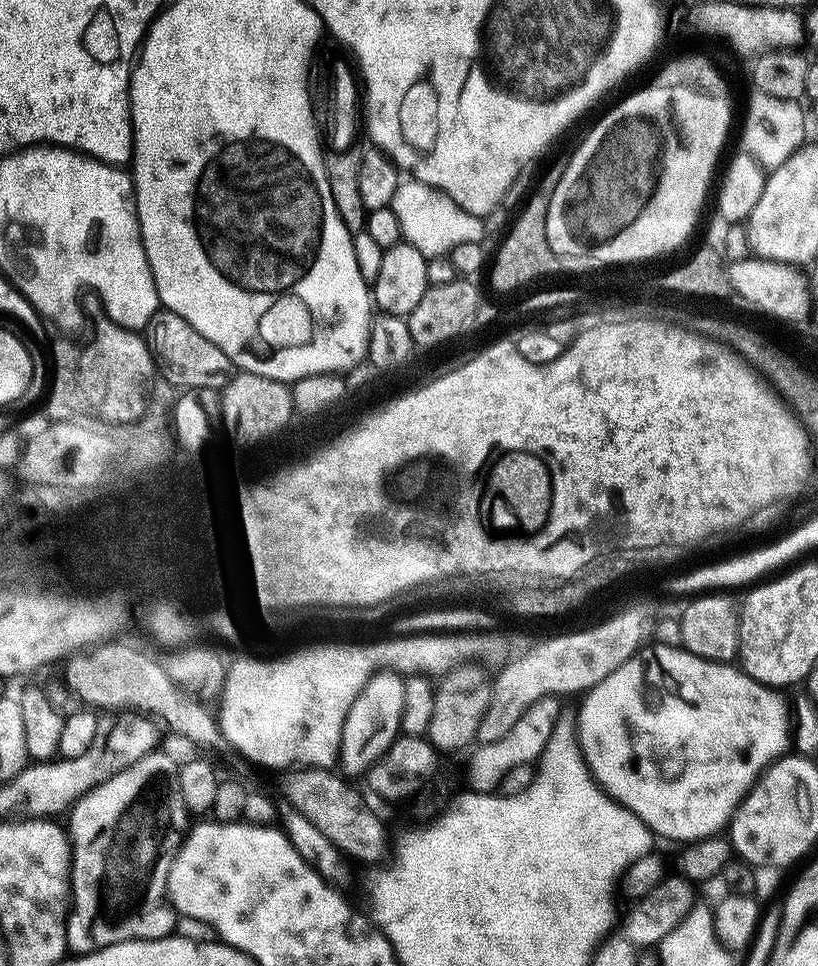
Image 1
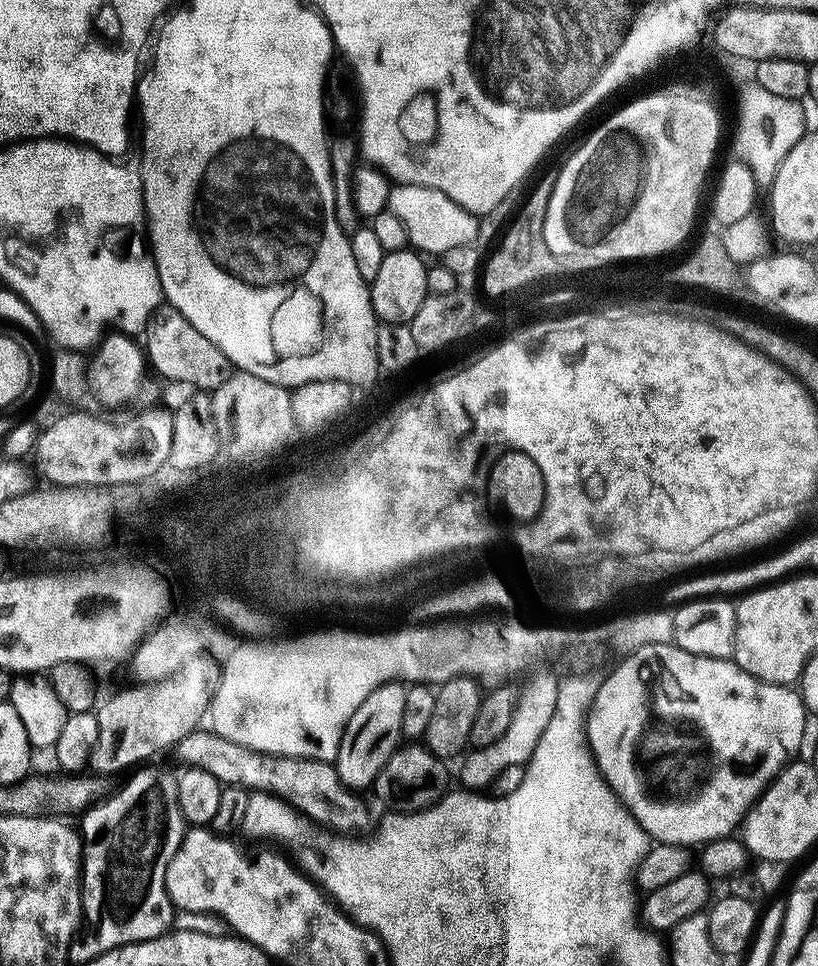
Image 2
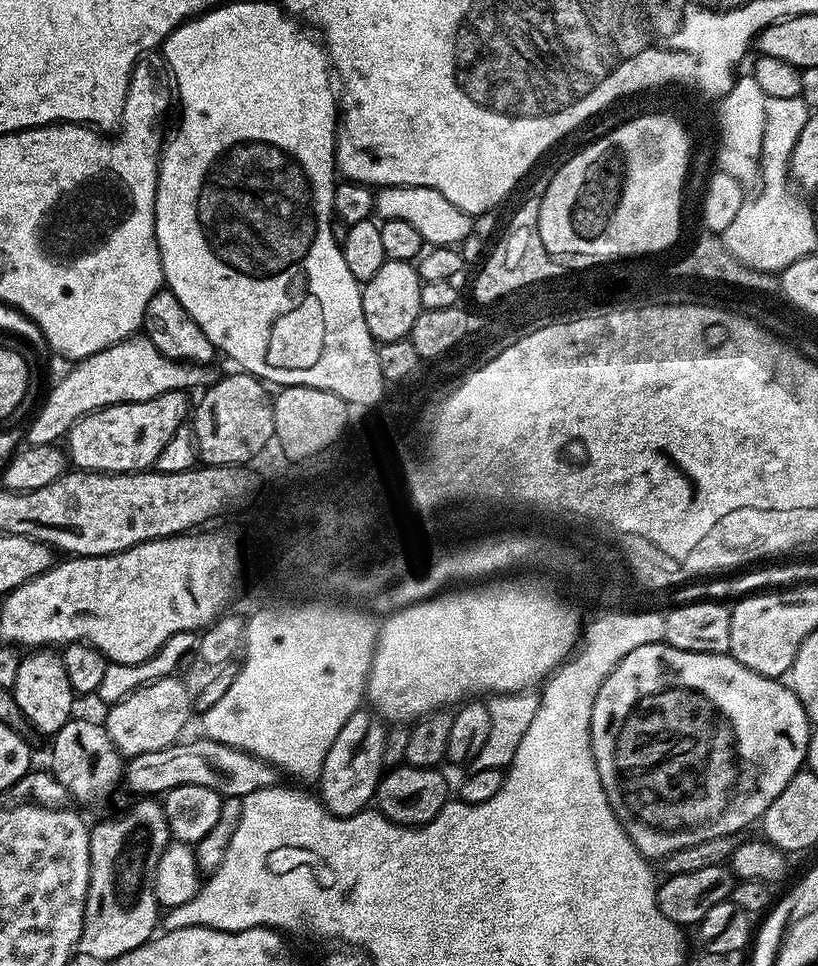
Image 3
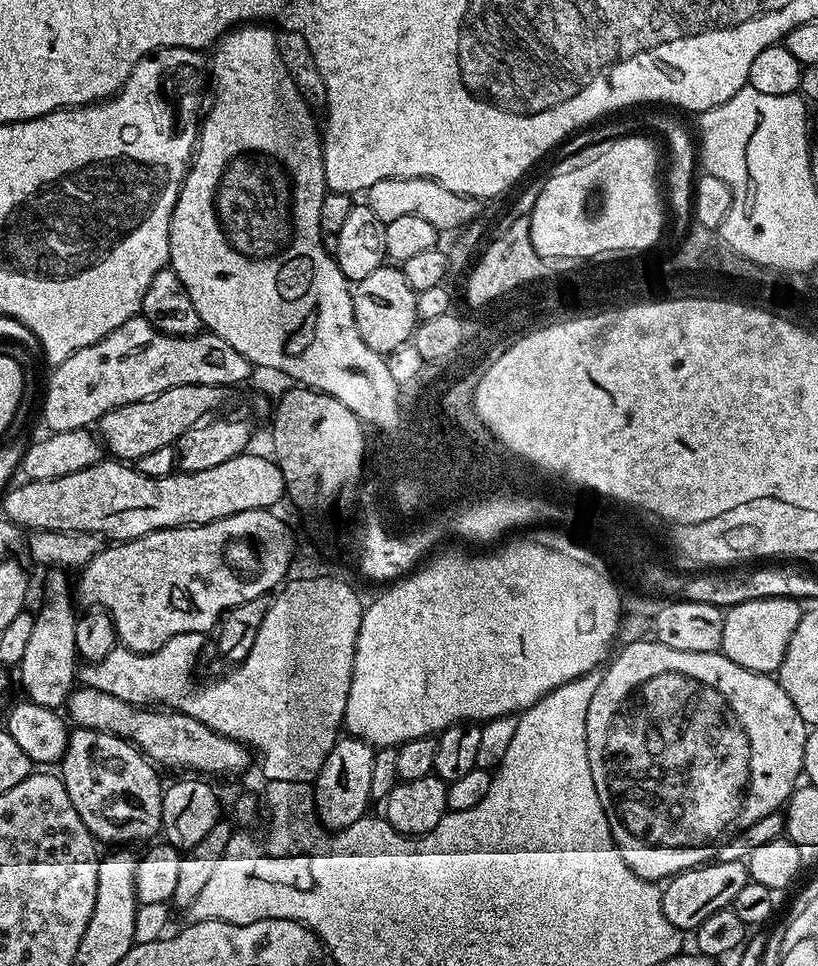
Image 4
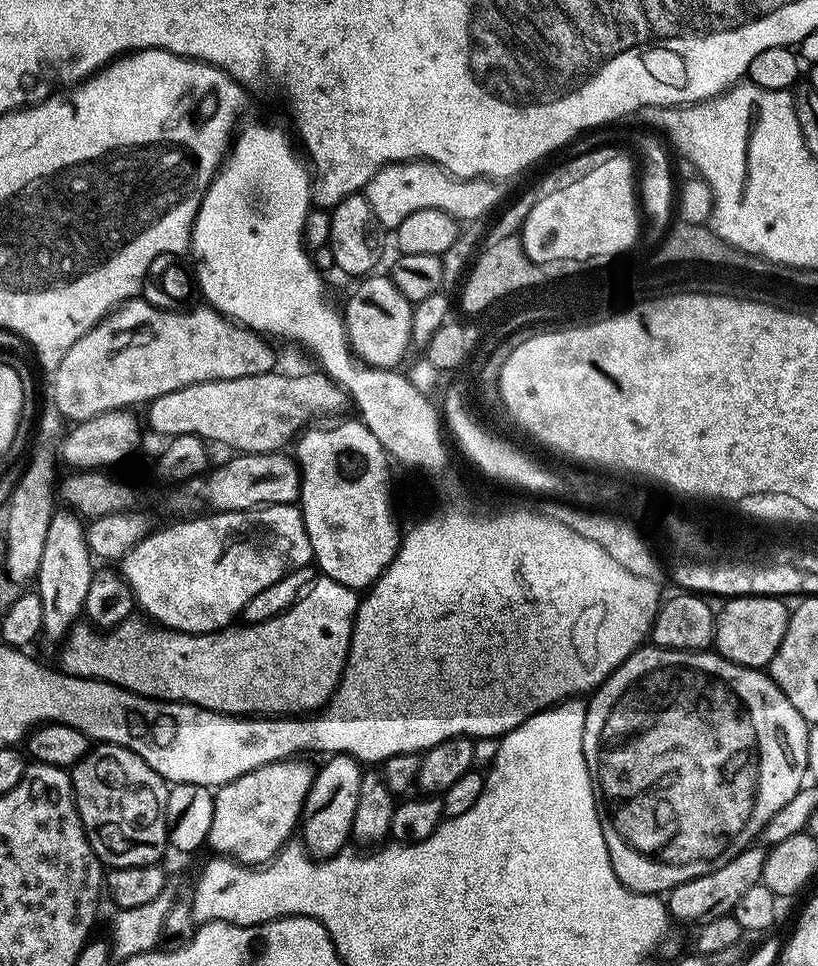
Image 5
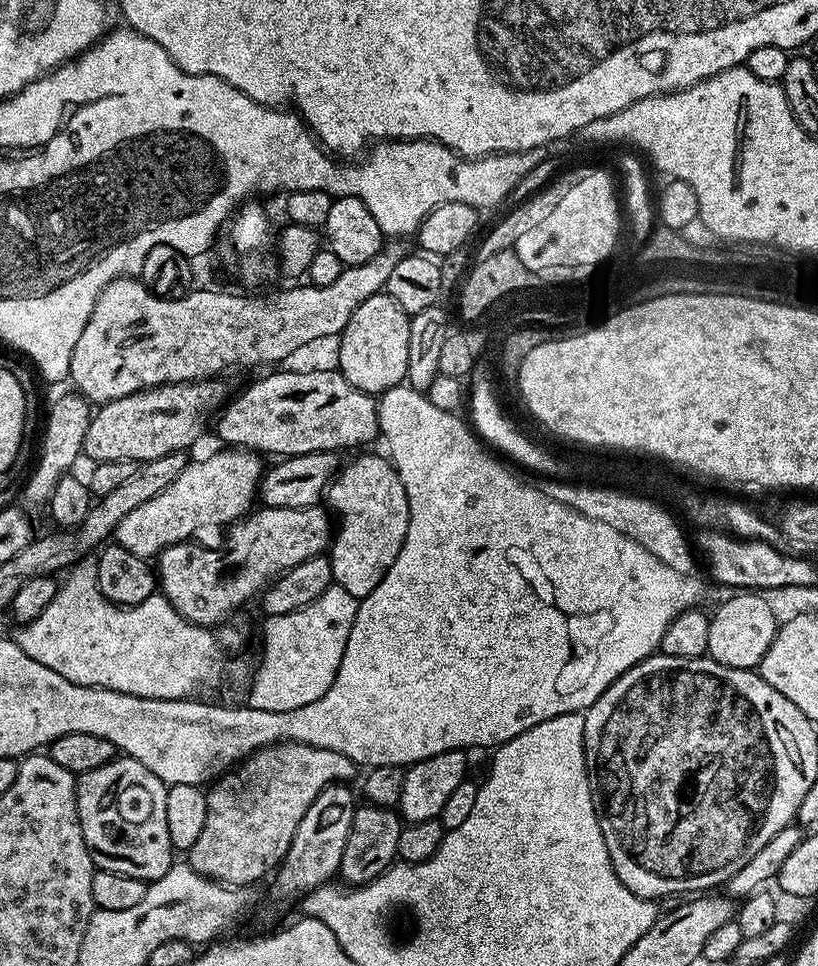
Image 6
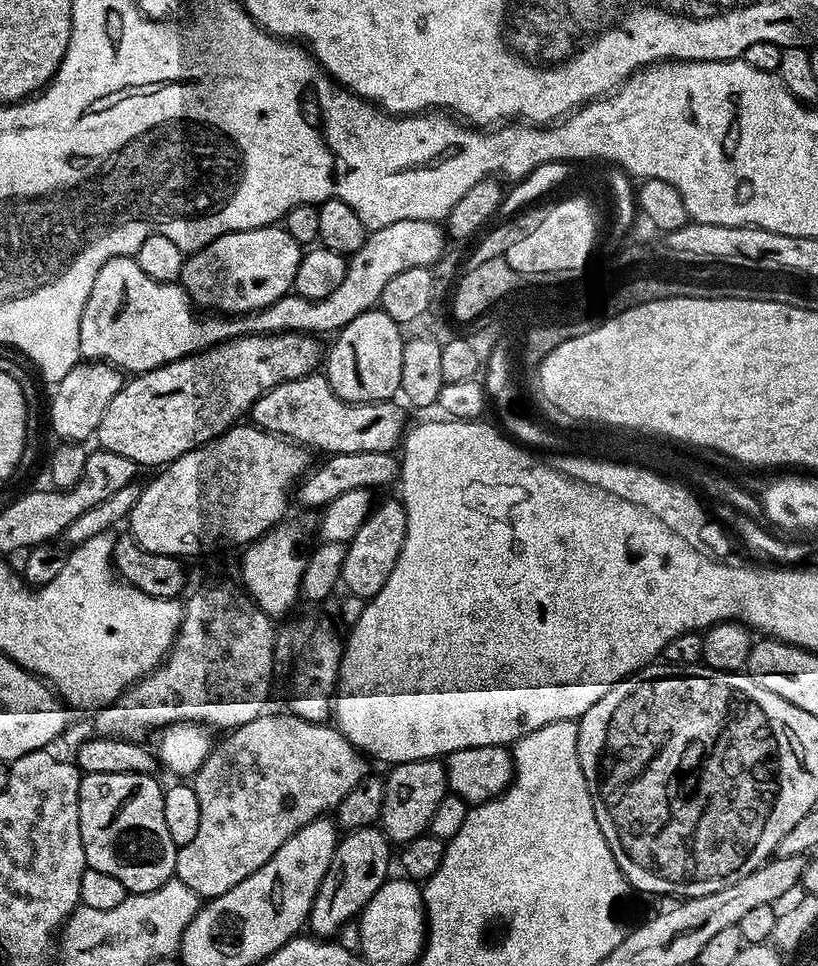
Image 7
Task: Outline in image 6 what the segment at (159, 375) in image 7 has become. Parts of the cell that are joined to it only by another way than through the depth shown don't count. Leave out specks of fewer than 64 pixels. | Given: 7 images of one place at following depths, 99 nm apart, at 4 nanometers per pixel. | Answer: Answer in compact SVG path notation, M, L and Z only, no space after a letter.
M201 378L198 380L187 380L186 382L178 382L177 384L160 384L157 388L144 388L141 392L135 392L134 394L126 394L122 398L117 400L110 400L104 403L101 403L99 407L95 409L92 413L92 421L90 426L86 430L86 438L84 439L84 450L83 455L85 457L89 456L92 459L92 462L99 462L101 460L153 460L154 458L162 458L162 454L172 454L174 452L184 452L188 450L188 447L199 438L200 435L204 432L204 423L209 420L210 417L229 399L230 391L223 384L223 379L220 378Z

